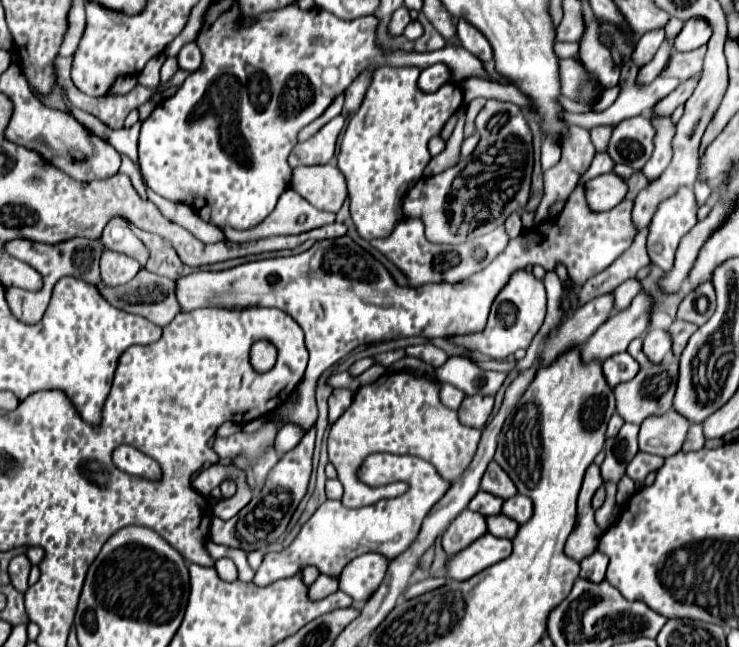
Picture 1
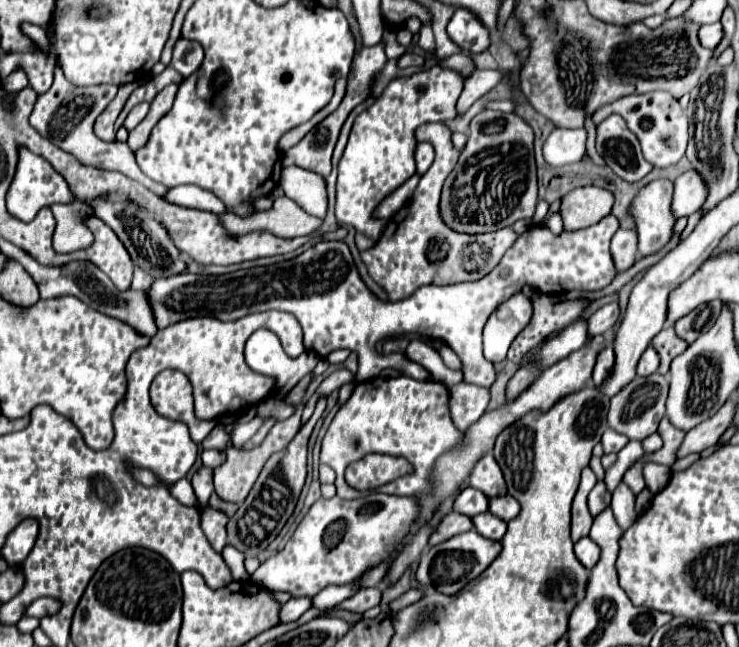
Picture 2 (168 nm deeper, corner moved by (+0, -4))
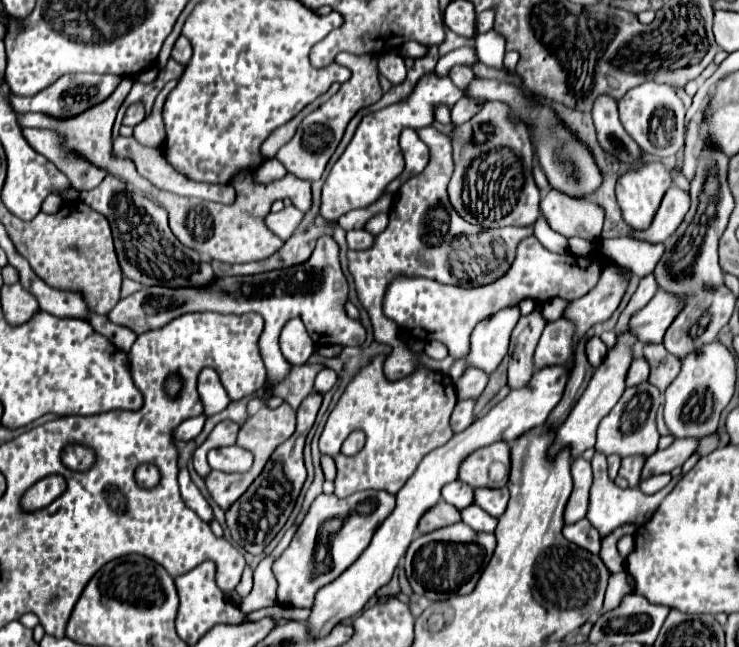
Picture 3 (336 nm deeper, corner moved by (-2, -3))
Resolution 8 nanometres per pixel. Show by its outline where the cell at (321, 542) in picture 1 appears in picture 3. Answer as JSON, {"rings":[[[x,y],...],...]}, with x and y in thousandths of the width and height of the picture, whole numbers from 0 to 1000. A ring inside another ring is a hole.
{"rings":[[[483,760],[472,770],[432,764],[421,779],[413,804],[402,816],[394,841],[369,869],[375,893],[375,930],[380,937],[421,940],[426,915],[461,890],[499,844],[510,813],[532,791],[535,767],[524,760]]]}

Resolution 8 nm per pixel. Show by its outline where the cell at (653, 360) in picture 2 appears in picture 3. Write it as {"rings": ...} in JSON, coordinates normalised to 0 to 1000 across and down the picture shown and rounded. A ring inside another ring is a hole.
{"rings":[[[867,550],[867,553],[862,553],[862,556],[854,560],[851,575],[848,575],[848,584],[846,584],[846,597],[862,597],[862,594],[873,590],[876,584],[878,584],[878,563]]]}

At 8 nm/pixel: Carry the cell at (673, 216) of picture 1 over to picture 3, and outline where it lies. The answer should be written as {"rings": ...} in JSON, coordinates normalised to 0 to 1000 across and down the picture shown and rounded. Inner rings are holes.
{"rings":[[[873,250],[843,266],[832,284],[832,303],[846,343],[859,355],[876,352],[905,287],[908,272],[894,250]]]}

